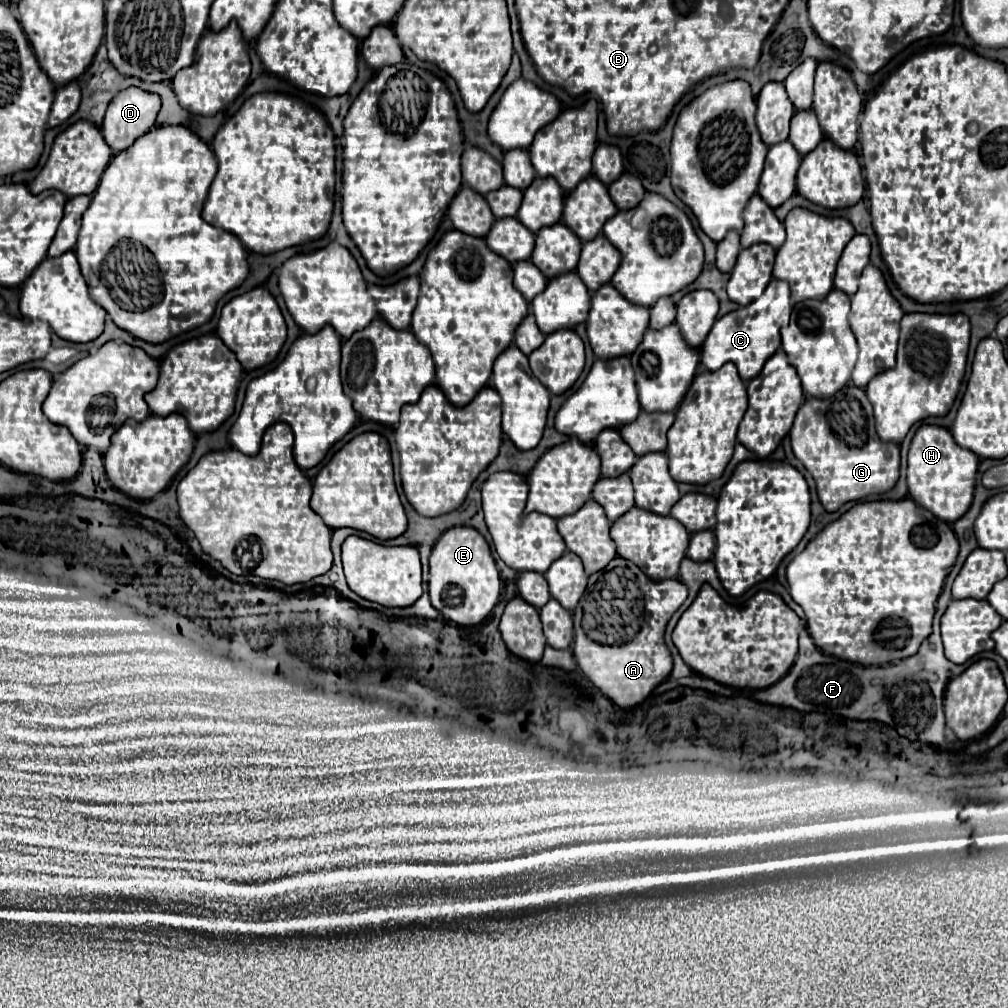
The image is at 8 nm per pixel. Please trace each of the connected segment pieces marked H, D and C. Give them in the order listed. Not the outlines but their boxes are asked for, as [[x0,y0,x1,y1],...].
[[907,425,979,523],[101,87,161,155],[701,279,791,381]]

